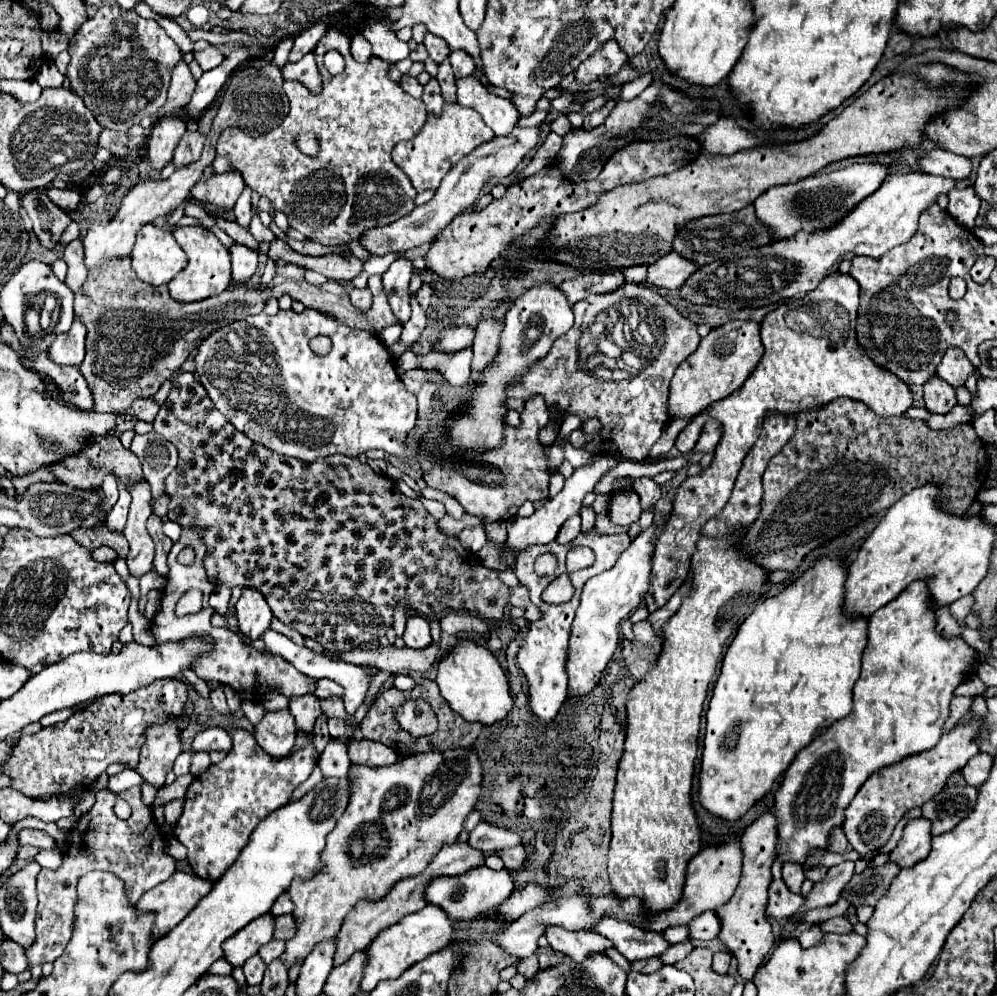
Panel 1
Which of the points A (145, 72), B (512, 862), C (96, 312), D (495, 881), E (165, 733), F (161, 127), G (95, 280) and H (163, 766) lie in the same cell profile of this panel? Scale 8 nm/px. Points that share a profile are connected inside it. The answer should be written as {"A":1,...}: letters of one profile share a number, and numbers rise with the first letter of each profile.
{"A":1,"B":2,"C":3,"D":4,"E":5,"F":6,"G":3,"H":5}

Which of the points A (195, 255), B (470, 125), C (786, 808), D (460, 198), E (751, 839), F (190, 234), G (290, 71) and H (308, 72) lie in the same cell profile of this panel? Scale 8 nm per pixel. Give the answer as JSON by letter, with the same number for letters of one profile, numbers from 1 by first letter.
{"A":1,"B":2,"C":3,"D":4,"E":5,"F":1,"G":6,"H":6}

